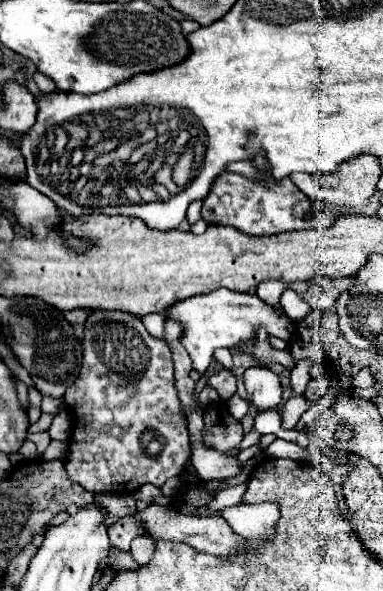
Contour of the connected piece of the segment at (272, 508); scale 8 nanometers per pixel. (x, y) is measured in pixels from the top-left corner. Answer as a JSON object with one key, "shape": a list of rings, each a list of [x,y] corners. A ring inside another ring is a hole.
{"shape":[[[274,502],[238,504],[224,508],[220,514],[236,534],[258,542],[272,542],[276,534],[276,522],[280,520],[280,508]]]}

